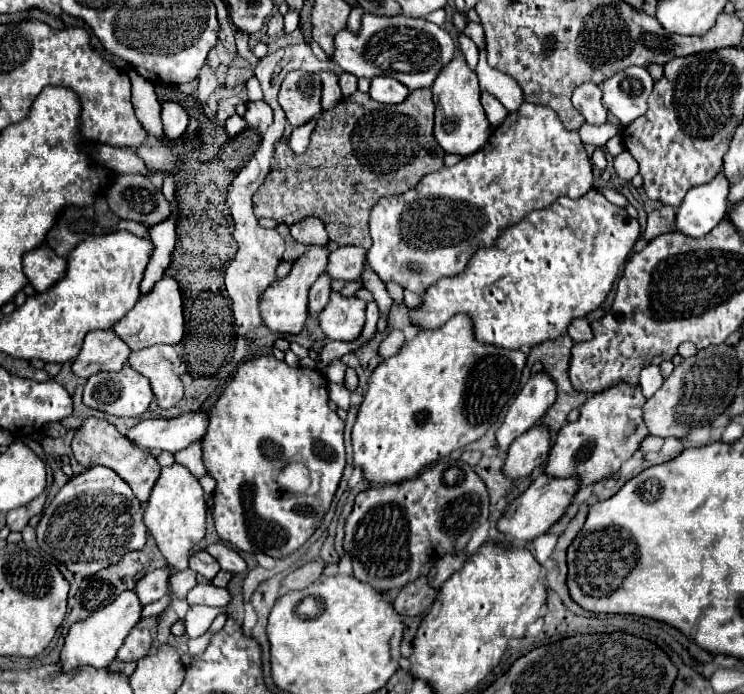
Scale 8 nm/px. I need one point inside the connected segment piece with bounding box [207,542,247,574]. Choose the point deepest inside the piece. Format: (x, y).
(228, 559)

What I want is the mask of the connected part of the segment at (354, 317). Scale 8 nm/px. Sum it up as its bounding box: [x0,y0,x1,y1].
[319,292,365,340]

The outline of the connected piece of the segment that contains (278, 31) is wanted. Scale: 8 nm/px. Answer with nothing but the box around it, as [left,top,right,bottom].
[267,12,283,38]

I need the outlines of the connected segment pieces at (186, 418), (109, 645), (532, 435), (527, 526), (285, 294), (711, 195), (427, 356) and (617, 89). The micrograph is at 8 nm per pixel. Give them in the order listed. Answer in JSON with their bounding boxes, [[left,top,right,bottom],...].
[[127,412,207,452],[59,590,141,672],[503,426,549,480],[497,474,577,542],[259,246,331,334],[675,174,727,236],[351,314,527,484],[603,66,653,126]]

